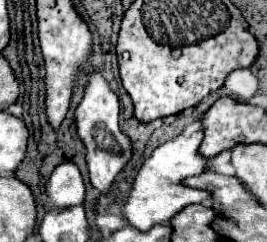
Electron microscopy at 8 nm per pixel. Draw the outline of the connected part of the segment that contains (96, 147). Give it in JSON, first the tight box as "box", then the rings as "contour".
{"box":[75,73,133,195],"contour":[[[95,73],[89,79],[83,101],[75,111],[75,121],[79,127],[79,137],[83,139],[87,149],[87,167],[91,183],[95,189],[99,189],[99,193],[109,195],[119,173],[129,165],[133,157],[133,143],[123,131],[119,131],[119,99],[101,75]]]}

